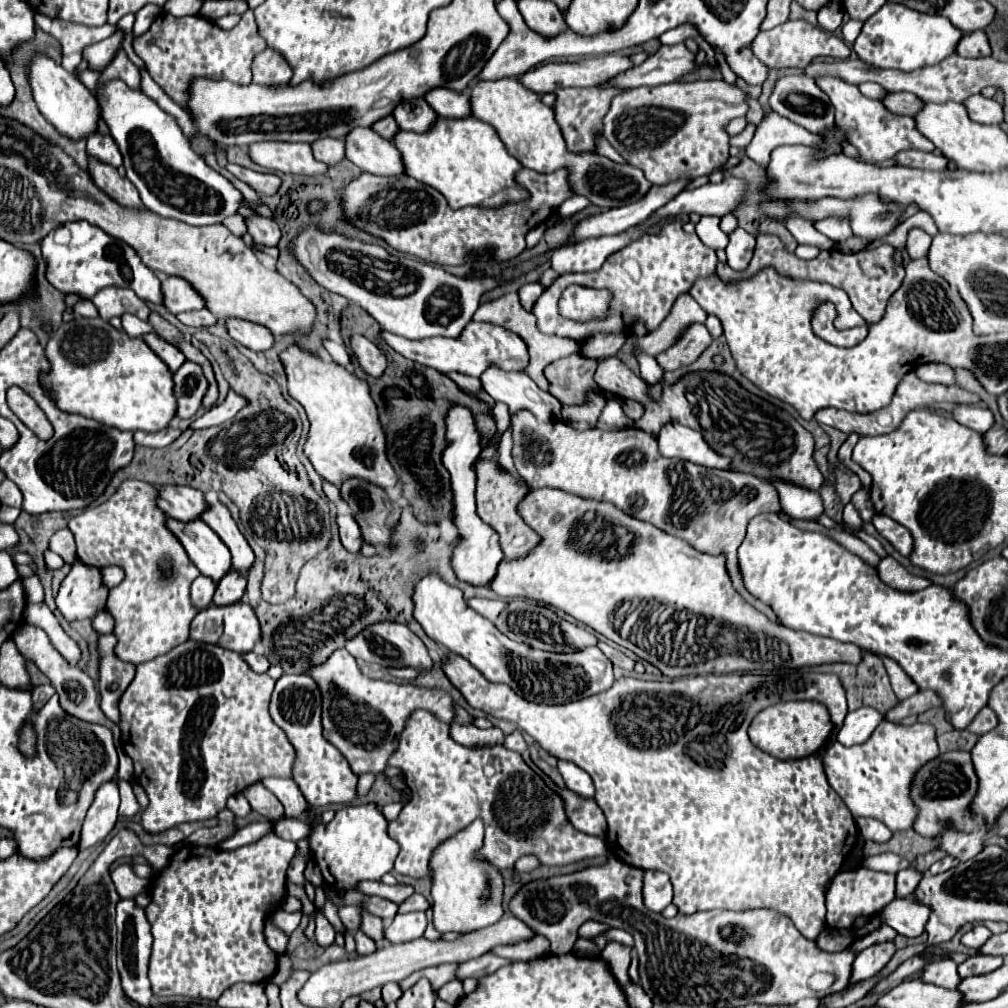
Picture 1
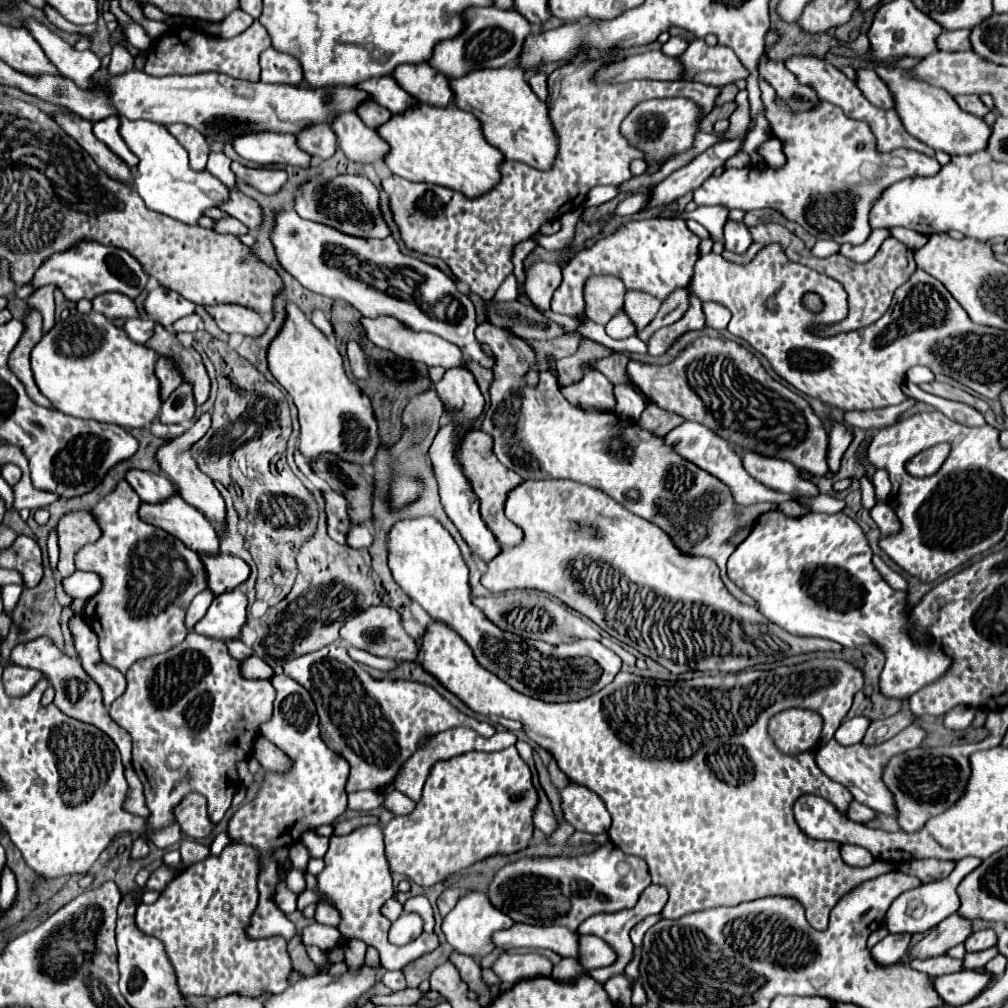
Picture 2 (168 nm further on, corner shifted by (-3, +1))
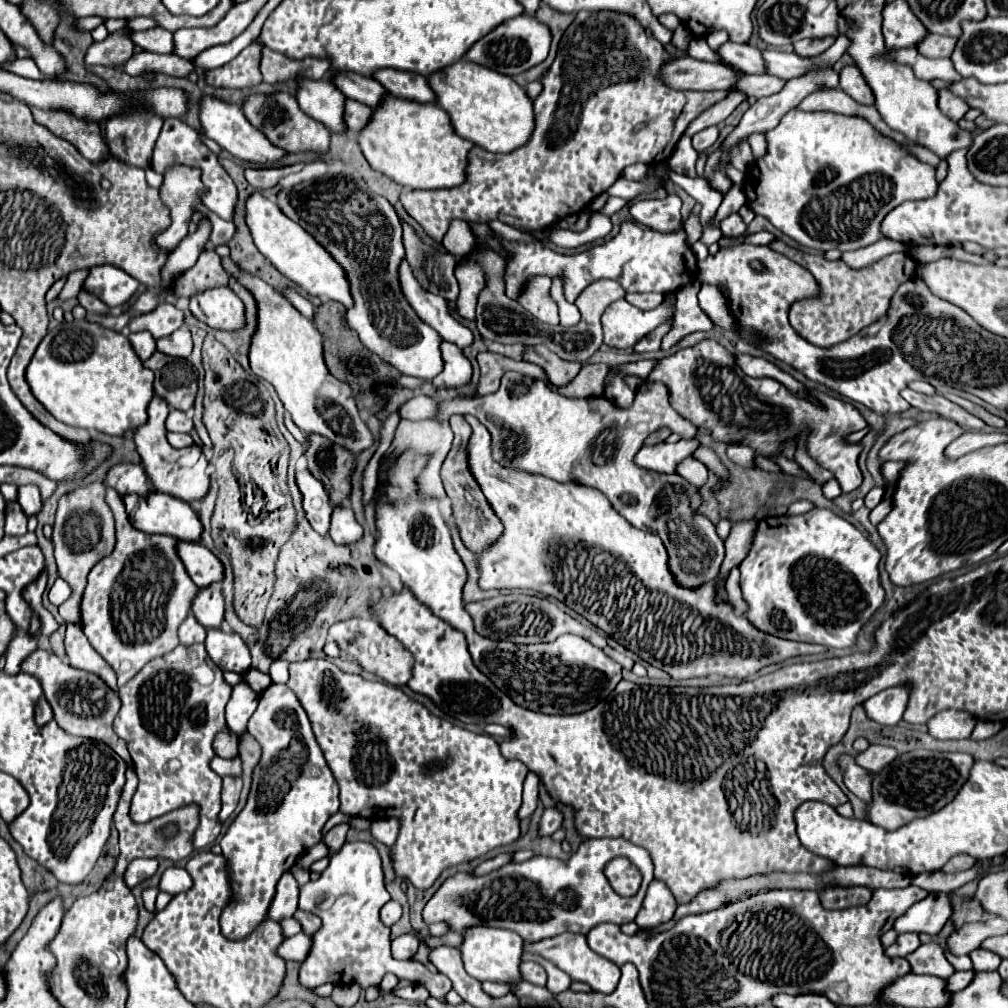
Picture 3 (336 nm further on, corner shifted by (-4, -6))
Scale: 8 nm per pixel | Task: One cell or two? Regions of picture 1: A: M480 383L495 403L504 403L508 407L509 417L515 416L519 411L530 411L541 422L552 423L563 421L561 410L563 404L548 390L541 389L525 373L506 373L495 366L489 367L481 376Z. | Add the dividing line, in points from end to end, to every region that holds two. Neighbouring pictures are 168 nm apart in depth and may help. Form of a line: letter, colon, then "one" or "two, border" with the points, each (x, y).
A: one

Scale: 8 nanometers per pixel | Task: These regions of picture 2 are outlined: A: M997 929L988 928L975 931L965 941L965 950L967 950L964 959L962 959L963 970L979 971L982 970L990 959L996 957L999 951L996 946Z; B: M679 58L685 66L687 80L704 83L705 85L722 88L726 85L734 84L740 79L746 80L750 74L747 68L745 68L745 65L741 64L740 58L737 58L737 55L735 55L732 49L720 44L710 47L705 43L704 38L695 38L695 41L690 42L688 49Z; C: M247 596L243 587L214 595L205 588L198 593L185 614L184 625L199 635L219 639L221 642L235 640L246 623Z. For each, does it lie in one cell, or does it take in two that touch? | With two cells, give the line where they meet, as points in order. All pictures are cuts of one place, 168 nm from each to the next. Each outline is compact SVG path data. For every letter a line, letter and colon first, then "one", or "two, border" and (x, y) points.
A: two, border (995, 946), (981, 950), (967, 953)
B: one
C: two, border (214, 595), (204, 615), (194, 625), (194, 629)

